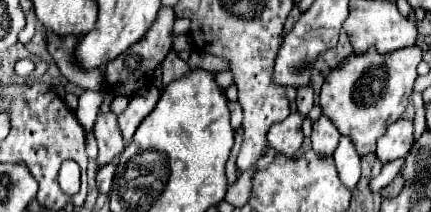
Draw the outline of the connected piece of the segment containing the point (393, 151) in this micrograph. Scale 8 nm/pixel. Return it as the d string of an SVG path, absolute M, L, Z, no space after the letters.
M396 119L386 133L378 139L376 157L386 163L394 159L402 159L414 143L414 121L412 119Z

